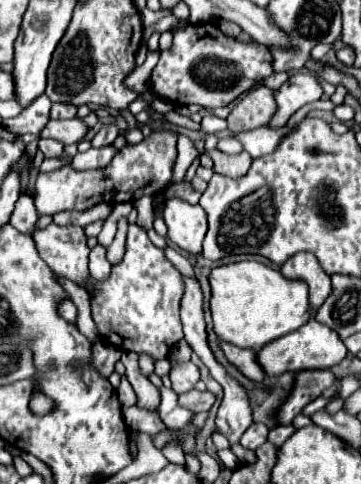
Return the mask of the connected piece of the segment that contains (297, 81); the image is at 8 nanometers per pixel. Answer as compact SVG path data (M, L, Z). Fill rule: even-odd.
M298 74L294 78L288 78L274 94L276 98L276 112L272 120L268 122L270 128L282 128L286 126L288 118L300 110L302 106L321 99L323 89L319 85L316 76Z

